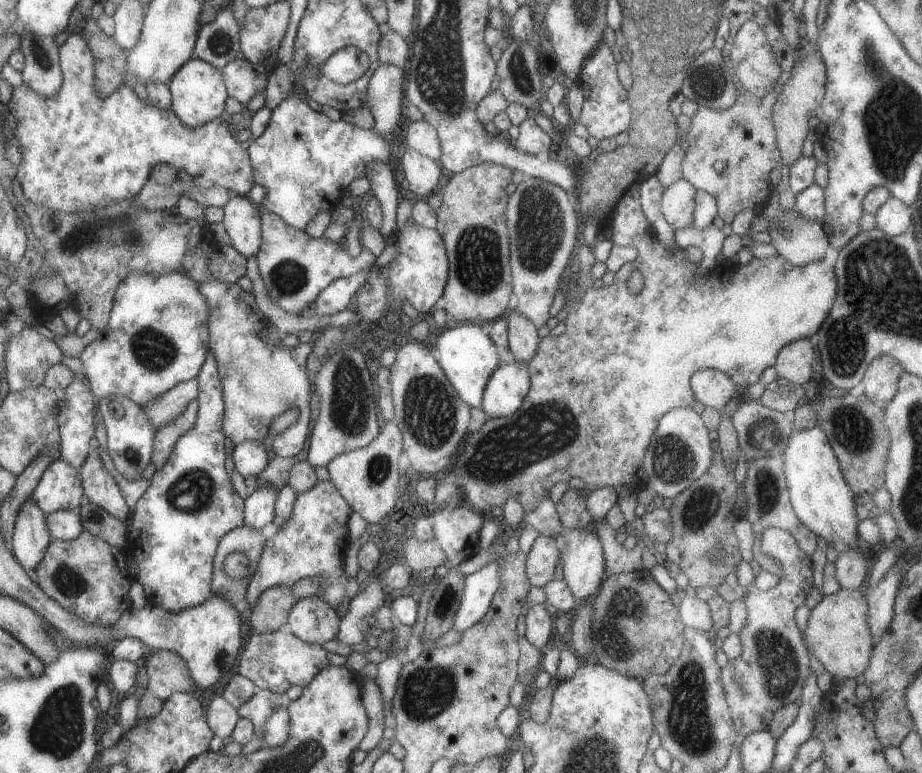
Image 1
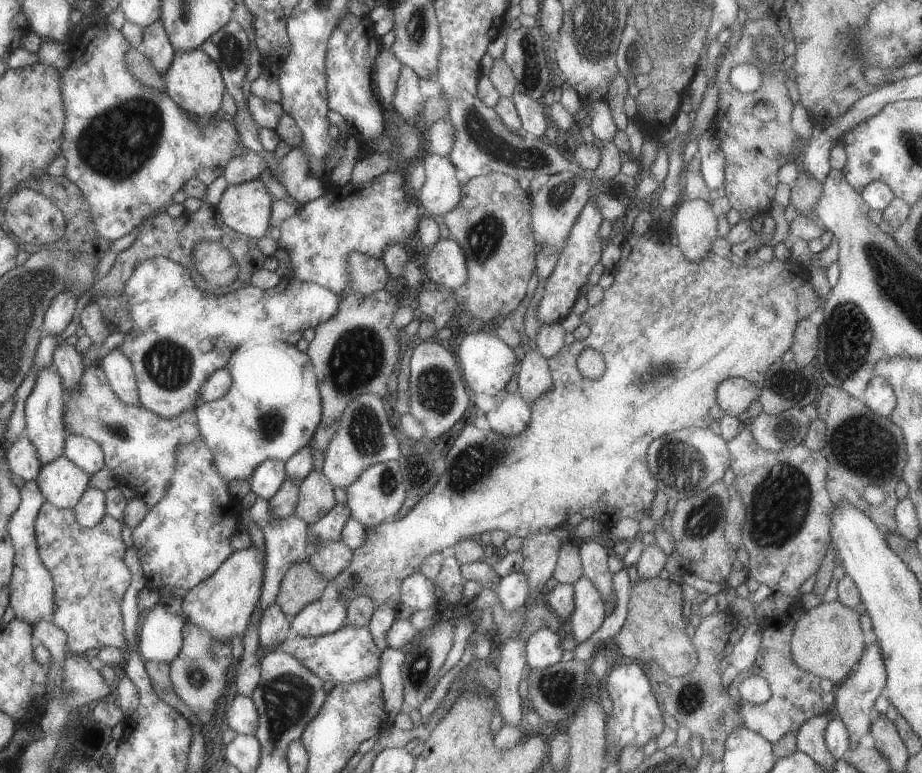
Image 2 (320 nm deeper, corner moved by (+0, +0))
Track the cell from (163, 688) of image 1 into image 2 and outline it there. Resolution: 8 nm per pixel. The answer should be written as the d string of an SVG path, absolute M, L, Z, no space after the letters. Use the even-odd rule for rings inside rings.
M183 624L182 646L170 666L170 682L178 698L191 710L200 725L213 719L215 702L227 688L227 668L234 663L231 657L231 646L227 640L215 640L207 630L195 624Z

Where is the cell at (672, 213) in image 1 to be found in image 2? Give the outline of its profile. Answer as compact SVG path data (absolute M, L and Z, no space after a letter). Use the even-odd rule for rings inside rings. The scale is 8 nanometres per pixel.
M681 198L668 232L685 260L697 262L709 253L709 246L717 237L717 224L710 203Z

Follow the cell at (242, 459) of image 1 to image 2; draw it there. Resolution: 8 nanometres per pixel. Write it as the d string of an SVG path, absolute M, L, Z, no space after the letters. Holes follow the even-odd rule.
M263 460L252 472L248 479L250 491L266 501L279 491L281 484L286 480L284 463L279 460Z

